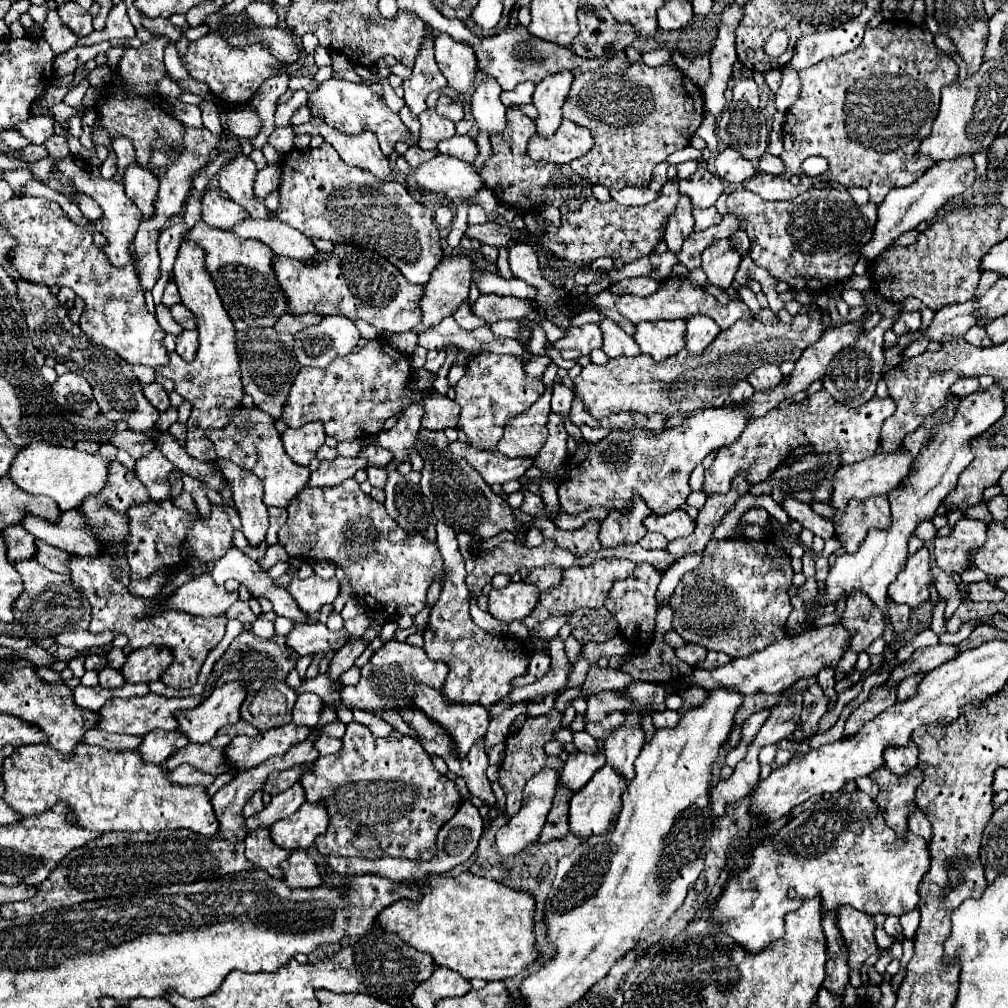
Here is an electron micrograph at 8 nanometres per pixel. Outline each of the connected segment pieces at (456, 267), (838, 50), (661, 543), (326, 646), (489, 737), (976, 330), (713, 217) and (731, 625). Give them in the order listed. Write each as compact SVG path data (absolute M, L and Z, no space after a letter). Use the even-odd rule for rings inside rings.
M443 255L437 269L431 273L429 285L425 285L425 295L421 299L421 329L441 323L445 317L455 313L457 305L467 301L473 267L475 263L471 255Z
M865 7L859 17L845 21L845 25L839 25L837 29L833 29L833 33L813 33L809 37L801 37L801 41L797 41L795 45L795 53L789 65L801 71L805 67L819 63L821 59L853 51L861 43L867 23L877 13L881 13L881 7L879 9Z
M647 533L647 535L639 541L639 545L645 547L645 549L667 549L669 541L667 541L663 535L659 535L659 533Z
M313 623L313 625L295 625L295 629L287 635L289 647L295 649L299 655L309 655L309 653L335 653L341 649L351 635L341 629L341 631L329 631L323 623Z
M529 700L517 702L496 719L490 721L487 733L484 736L487 751L496 743L503 743L506 741L510 726L518 715L526 711L529 702Z
M973 327L973 329L969 329L969 331L965 333L965 339L967 339L971 345L975 345L975 347L991 347L991 345L993 345L991 339L987 337L985 327Z
M707 207L707 209L693 209L693 217L695 217L695 225L693 231L705 231L717 223L721 223L721 215L717 213L715 207Z
M771 517L767 537L759 541L747 537L709 541L703 564L684 575L669 601L675 613L673 629L687 643L723 651L737 659L765 649L769 641L785 637L783 625L793 609L787 593L787 589L791 587L793 569L787 551L777 547L777 543L773 541L775 533L783 533L785 537L789 537L789 541L795 541L801 533L801 525L797 521L791 521L789 527L781 527ZM707 570L713 571L713 575L703 575L701 579L700 574Z

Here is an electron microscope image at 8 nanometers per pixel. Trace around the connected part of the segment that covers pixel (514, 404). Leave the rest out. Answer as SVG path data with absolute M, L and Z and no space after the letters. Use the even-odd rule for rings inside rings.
M529 351L521 357L479 353L467 361L467 371L455 385L455 401L461 405L459 429L471 439L475 449L495 449L509 417L529 409L545 391L541 379L533 379L523 371L527 359Z

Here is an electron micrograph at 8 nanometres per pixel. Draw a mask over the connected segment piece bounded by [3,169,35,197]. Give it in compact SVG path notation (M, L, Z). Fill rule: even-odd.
M15 169L15 171L5 171L3 173L3 179L13 187L13 193L15 193L15 197L21 197L21 195L25 195L25 185L31 181L31 179L35 179L35 175L29 171L29 169Z

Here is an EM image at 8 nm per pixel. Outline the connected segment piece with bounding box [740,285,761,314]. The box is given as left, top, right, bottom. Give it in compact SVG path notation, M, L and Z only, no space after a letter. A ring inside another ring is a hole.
M742 285L740 288L741 299L747 304L752 314L756 313L761 309L756 294L749 288L748 285Z

